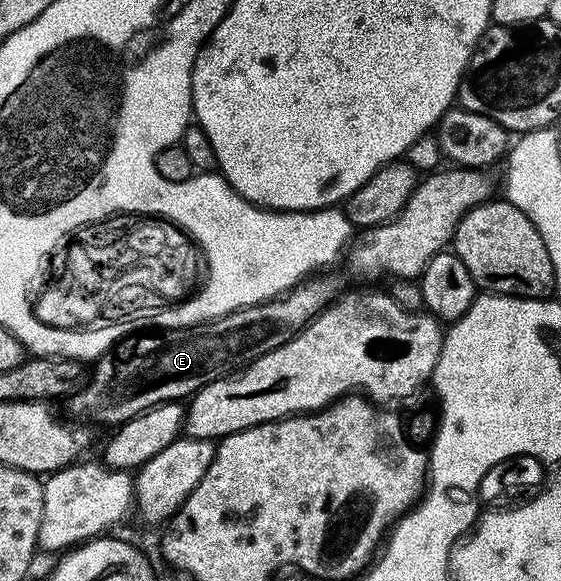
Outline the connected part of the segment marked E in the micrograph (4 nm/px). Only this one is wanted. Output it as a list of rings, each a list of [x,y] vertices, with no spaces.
[[[324,276],[309,277],[300,285],[292,287],[286,296],[274,298],[270,302],[263,302],[257,306],[248,306],[245,310],[235,310],[233,314],[215,318],[212,322],[204,322],[201,326],[191,326],[185,330],[140,332],[135,336],[120,339],[107,354],[96,359],[94,363],[96,371],[93,374],[91,371],[87,381],[71,395],[73,412],[80,417],[77,419],[85,423],[101,422],[102,425],[108,426],[107,428],[115,428],[121,422],[129,422],[134,416],[146,412],[152,406],[160,405],[161,402],[187,399],[206,384],[224,378],[233,370],[245,366],[247,362],[253,362],[261,354],[286,344],[317,314],[325,310],[337,297],[338,290],[332,287],[330,279],[320,277]]]

